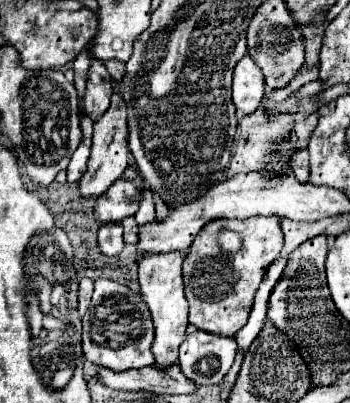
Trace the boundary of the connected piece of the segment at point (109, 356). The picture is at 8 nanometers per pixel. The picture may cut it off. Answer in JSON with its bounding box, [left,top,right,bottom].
[82,280,154,372]

